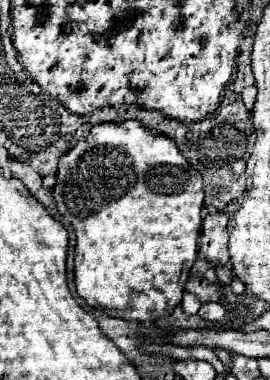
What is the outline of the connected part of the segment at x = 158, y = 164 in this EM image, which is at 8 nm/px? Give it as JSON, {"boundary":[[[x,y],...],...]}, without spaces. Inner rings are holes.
{"boundary":[[[129,120],[121,124],[97,124],[91,128],[89,136],[83,142],[77,142],[69,152],[61,156],[59,170],[57,170],[57,182],[53,186],[53,200],[57,204],[59,214],[71,222],[75,236],[77,236],[77,246],[75,246],[75,288],[77,294],[93,308],[113,316],[113,318],[123,318],[123,320],[137,320],[137,322],[153,322],[157,318],[169,316],[175,306],[181,302],[185,284],[189,280],[189,270],[197,258],[197,240],[201,234],[201,208],[203,208],[203,180],[197,170],[181,156],[177,150],[177,144],[163,136],[147,130],[139,120]]]}

